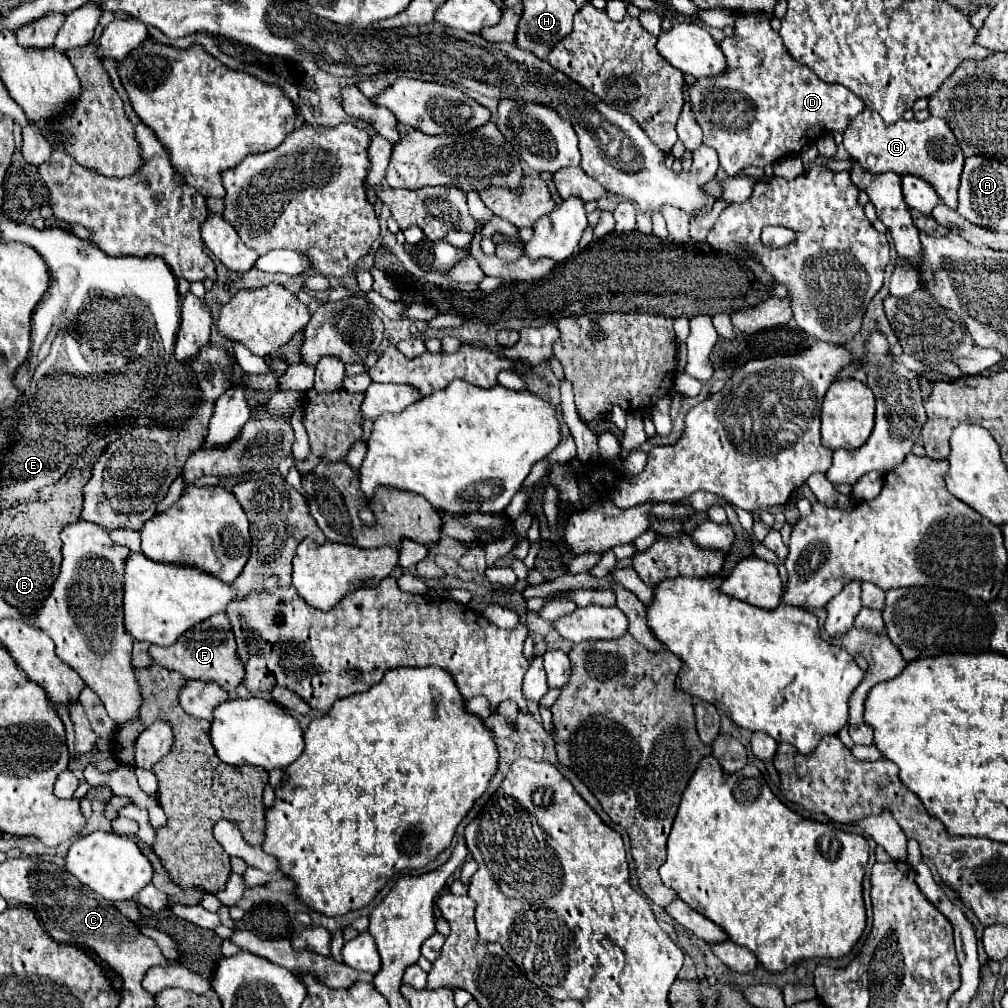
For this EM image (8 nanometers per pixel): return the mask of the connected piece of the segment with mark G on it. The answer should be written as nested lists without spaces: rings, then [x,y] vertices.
[[[865,108],[849,122],[843,146],[851,154],[851,158],[857,160],[865,170],[875,174],[895,172],[899,176],[903,174],[919,176],[939,192],[943,204],[947,204],[953,210],[957,208],[957,188],[965,156],[959,148],[955,134],[947,126],[947,122],[943,122],[943,118],[929,116],[923,122],[901,118],[895,124],[887,126],[879,118],[879,114],[873,116],[873,112]]]

